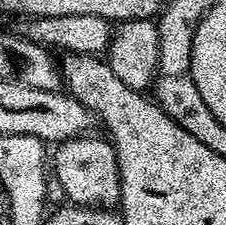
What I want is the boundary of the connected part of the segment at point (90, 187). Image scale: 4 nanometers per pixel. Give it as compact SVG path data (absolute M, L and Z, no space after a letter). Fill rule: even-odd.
M106 136L70 137L68 141L58 142L56 153L53 153L53 177L59 180L63 188L66 200L72 205L84 207L115 207L119 204L119 168L117 167L117 155L115 146L111 144Z

